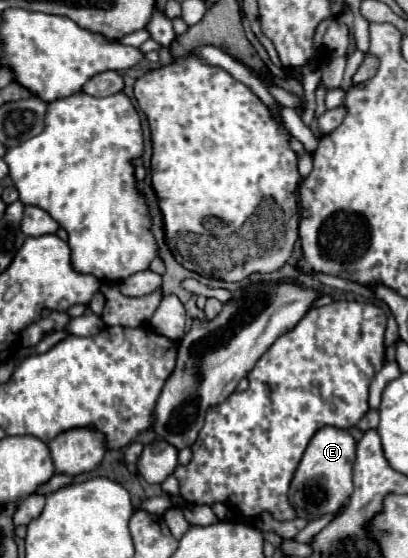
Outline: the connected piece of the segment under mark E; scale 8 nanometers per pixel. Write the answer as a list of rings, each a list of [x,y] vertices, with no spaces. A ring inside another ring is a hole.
[[[337,427],[319,429],[311,437],[289,487],[289,501],[297,509],[297,515],[305,519],[309,517],[317,519],[325,513],[337,511],[353,491],[351,481],[353,463],[355,463],[355,439],[351,437],[351,433]]]

